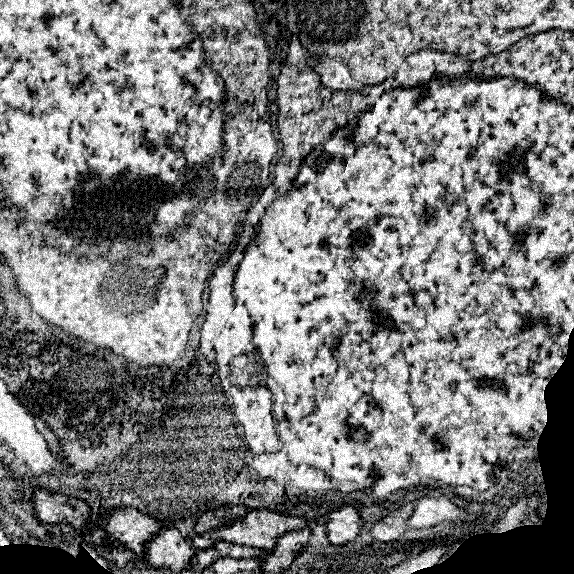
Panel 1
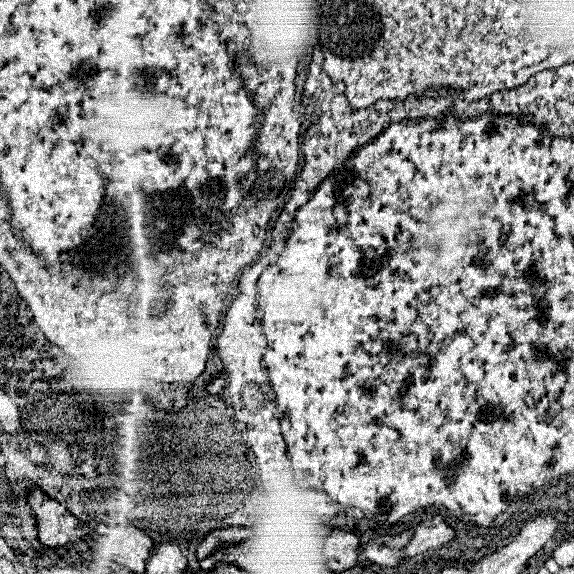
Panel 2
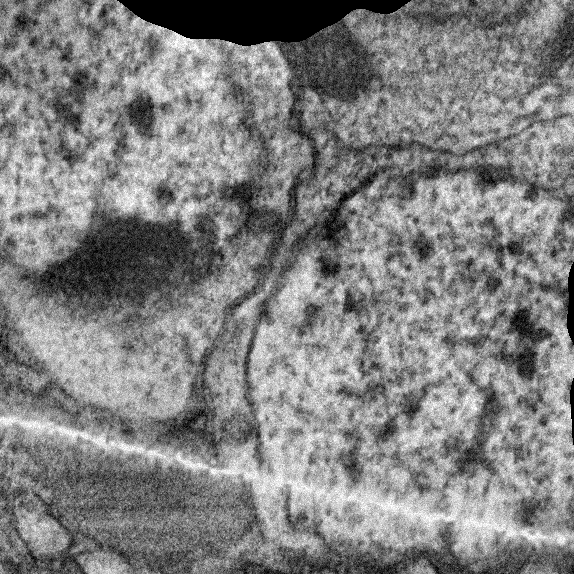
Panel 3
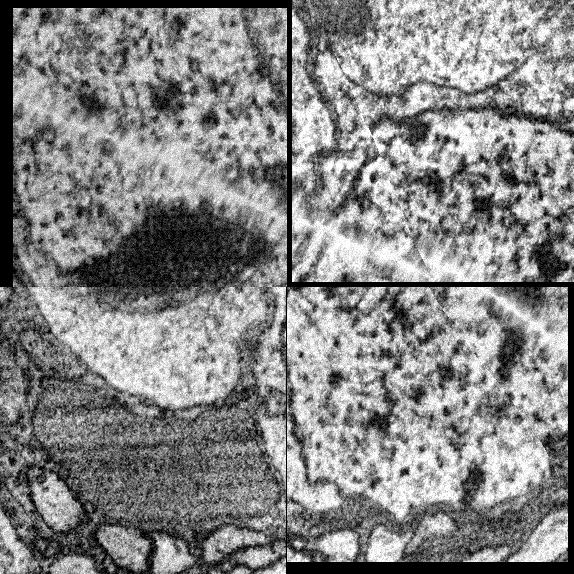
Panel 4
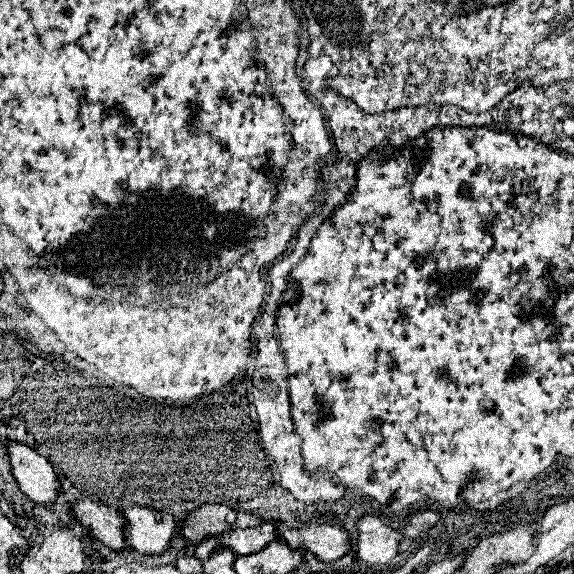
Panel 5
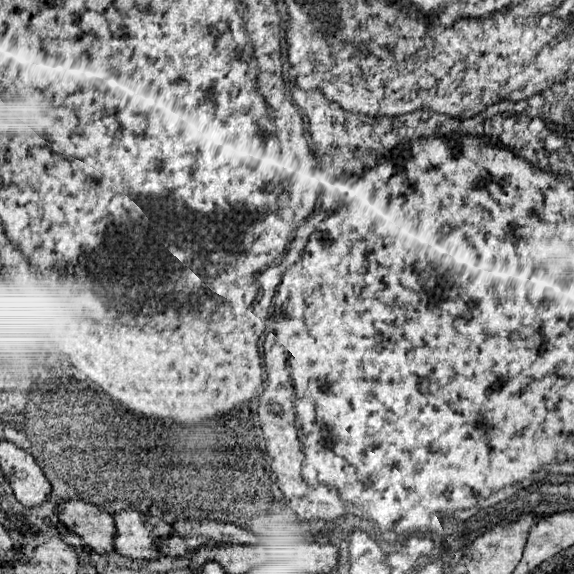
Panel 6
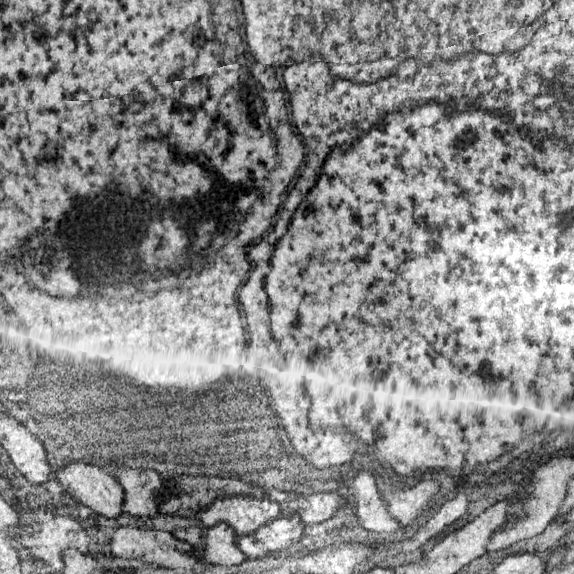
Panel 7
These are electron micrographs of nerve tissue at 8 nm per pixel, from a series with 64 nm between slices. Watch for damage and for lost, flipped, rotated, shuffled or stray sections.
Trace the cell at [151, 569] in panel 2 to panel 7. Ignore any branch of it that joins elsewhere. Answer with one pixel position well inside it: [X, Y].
[142, 486]

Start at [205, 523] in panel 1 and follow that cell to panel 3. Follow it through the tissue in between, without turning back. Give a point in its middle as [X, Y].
[199, 572]

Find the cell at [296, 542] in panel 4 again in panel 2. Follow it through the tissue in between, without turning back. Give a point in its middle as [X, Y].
[340, 551]

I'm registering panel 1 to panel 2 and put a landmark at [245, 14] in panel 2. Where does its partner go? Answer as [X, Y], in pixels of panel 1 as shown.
[220, 1]

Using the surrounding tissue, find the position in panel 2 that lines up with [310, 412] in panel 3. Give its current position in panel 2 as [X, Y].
[327, 370]

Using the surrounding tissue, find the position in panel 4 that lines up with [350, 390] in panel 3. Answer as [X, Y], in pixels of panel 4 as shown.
[380, 352]

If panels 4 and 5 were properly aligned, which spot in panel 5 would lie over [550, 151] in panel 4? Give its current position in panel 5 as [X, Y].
[555, 170]

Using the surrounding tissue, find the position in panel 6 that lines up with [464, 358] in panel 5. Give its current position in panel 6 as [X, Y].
[451, 369]

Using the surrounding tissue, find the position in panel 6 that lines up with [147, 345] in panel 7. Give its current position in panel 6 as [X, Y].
[166, 378]

